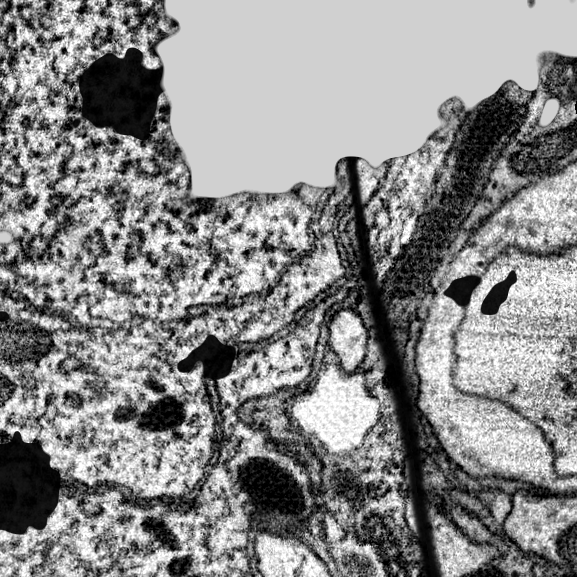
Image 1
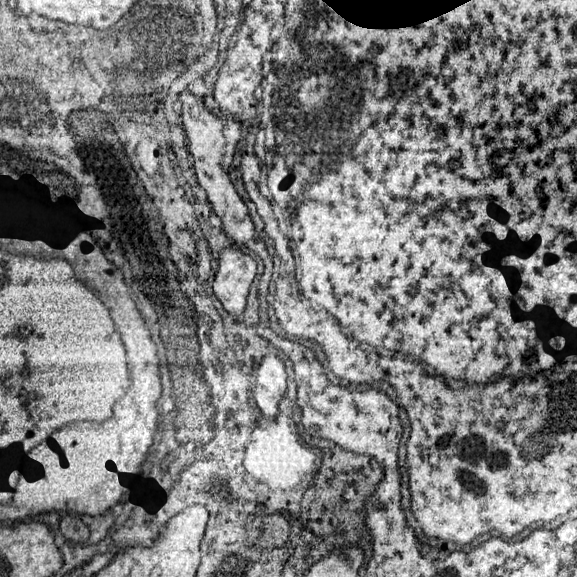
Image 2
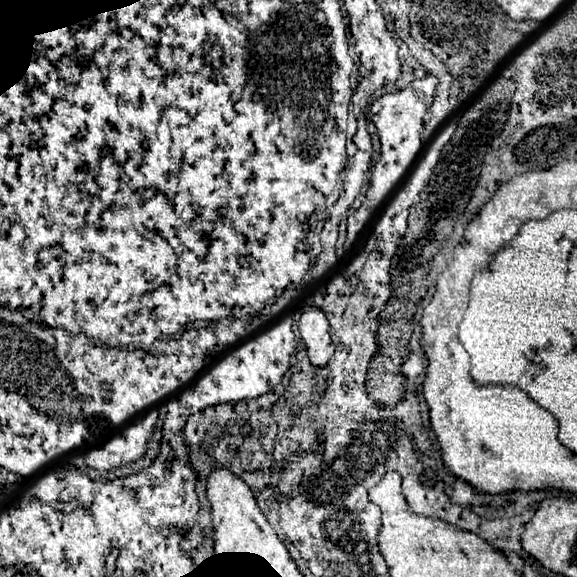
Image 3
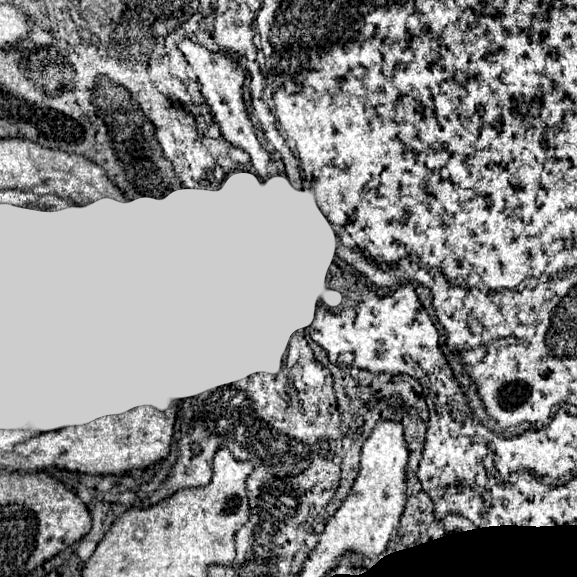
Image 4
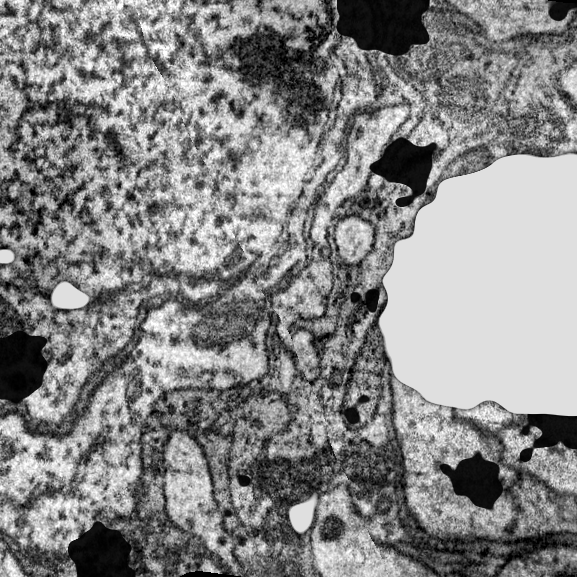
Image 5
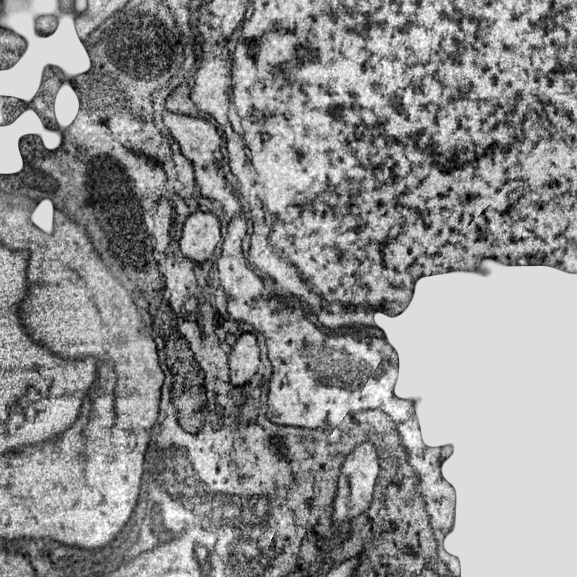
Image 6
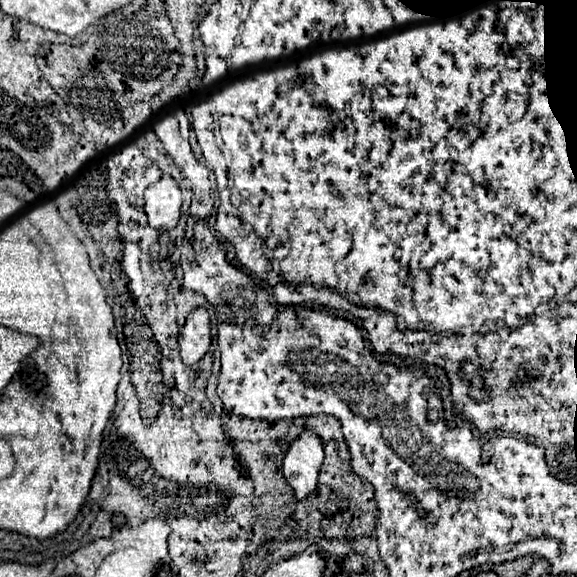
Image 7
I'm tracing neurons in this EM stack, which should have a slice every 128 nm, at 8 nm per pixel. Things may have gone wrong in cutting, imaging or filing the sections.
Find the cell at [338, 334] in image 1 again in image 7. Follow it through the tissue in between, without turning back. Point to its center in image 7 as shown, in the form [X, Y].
[195, 338]

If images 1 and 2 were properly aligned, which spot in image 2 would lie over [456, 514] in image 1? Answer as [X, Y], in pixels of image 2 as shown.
[109, 539]

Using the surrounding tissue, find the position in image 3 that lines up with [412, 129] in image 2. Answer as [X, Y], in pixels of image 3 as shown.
[203, 93]

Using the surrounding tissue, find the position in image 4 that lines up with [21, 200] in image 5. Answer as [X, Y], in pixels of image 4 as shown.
[561, 188]

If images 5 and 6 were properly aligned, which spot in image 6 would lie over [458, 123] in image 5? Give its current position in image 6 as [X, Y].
[105, 115]

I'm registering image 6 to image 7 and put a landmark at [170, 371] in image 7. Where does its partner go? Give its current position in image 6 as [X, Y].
[215, 394]

